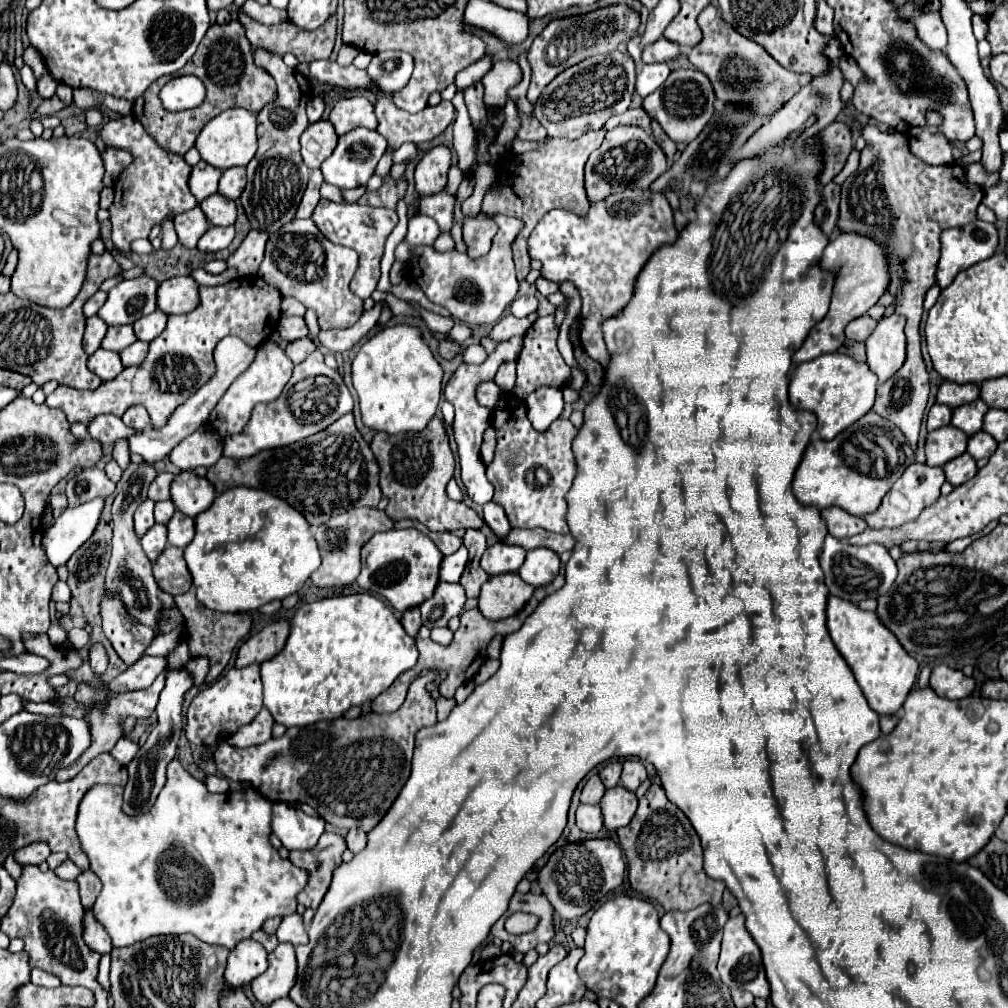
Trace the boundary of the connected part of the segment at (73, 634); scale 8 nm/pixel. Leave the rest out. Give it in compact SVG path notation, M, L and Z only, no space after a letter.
M73 628L73 630L69 630L67 640L79 650L79 648L85 648L89 644L89 634L87 634L85 628Z

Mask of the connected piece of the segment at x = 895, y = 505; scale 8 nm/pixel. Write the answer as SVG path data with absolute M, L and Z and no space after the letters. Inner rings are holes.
M913 462L913 464L909 464L905 468L903 476L885 494L881 506L875 512L871 512L871 514L867 514L863 518L871 528L897 528L897 526L903 526L903 524L911 522L911 520L915 520L921 514L923 508L937 502L937 498L941 496L939 488L941 488L943 482L945 482L945 474L943 474L941 468L931 468L927 464Z

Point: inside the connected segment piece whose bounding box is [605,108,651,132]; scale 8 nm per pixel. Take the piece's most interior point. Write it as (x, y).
(636, 116)

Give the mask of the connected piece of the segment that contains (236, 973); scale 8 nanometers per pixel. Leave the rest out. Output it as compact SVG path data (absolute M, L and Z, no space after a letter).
M249 938L239 942L237 948L231 950L225 968L225 980L231 986L241 988L259 974L263 974L265 970L267 970L267 952L259 942Z

